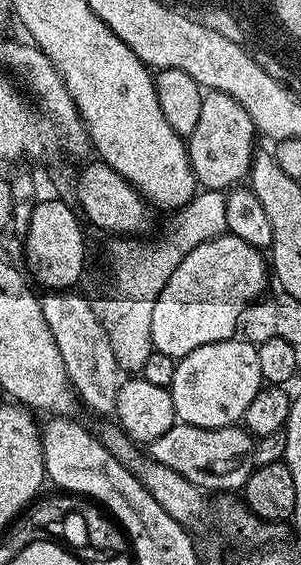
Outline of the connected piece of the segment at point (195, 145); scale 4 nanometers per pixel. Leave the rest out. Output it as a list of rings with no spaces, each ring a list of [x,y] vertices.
[[[207,91],[201,101],[201,118],[193,128],[193,133],[186,136],[187,156],[191,159],[191,168],[195,174],[196,184],[213,191],[223,191],[242,184],[250,176],[251,161],[257,154],[255,148],[257,132],[249,113],[236,99],[220,91]]]

